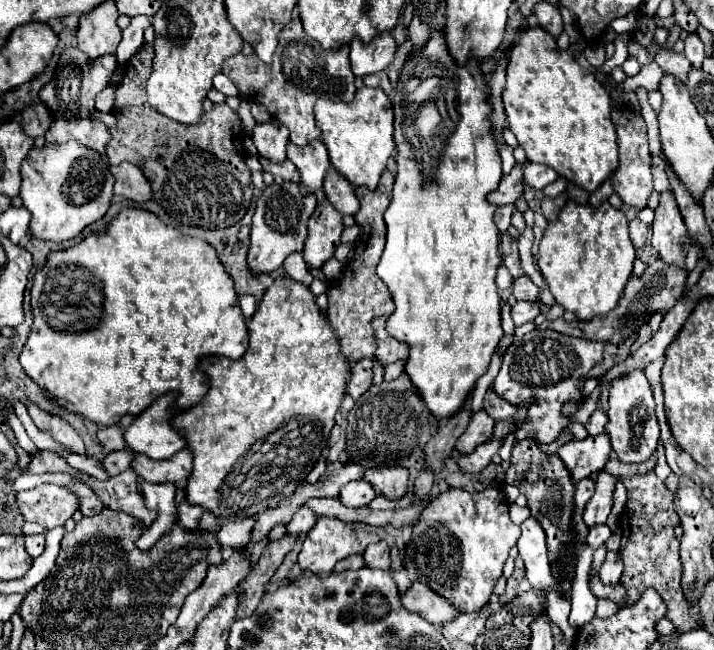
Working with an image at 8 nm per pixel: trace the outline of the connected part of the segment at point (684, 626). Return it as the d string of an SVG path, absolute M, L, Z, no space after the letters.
M652 470L646 474L624 476L622 482L628 490L628 502L624 508L624 524L628 528L620 546L620 556L624 562L622 586L626 588L626 600L628 604L634 604L646 588L654 588L664 600L668 608L666 618L676 626L676 632L692 630L696 626L694 608L686 604L680 588L680 554L678 538L674 536L678 514L672 506L672 492L664 486L662 480L658 480Z

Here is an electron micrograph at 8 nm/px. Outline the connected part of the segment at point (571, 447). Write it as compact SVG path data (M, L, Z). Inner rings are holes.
M606 434L586 436L584 440L570 440L560 450L558 456L570 470L574 482L588 478L594 472L600 472L610 456L610 440Z

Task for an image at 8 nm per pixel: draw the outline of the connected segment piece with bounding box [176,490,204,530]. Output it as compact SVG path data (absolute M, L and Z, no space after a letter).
M182 490L176 492L176 514L178 524L186 530L198 530L200 528L200 516L204 510L198 510L198 506L186 506L186 498L182 498Z

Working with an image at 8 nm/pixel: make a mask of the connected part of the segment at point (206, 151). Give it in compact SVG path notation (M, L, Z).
M144 44L126 64L126 72L122 82L116 90L116 104L114 114L118 118L118 124L110 128L112 140L106 148L106 156L112 166L116 162L130 162L138 166L144 176L148 178L154 200L166 210L166 214L184 226L196 226L204 230L220 230L234 226L242 220L246 214L250 200L252 200L252 180L250 180L250 168L246 166L246 150L242 148L242 122L234 110L228 108L228 104L214 106L210 114L202 116L202 122L194 126L182 126L180 122L172 122L170 118L158 114L146 98L146 80L152 72L152 46Z

